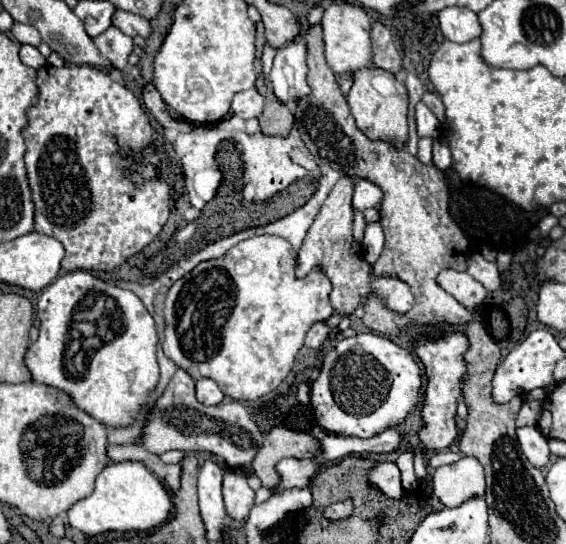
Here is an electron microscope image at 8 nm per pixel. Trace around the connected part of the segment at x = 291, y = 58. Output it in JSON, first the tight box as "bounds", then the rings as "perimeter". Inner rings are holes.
{"bounds":[270,38,310,106],"perimeter":[[[302,38],[292,40],[290,44],[278,48],[274,56],[274,64],[270,70],[270,82],[274,96],[286,104],[294,106],[300,98],[310,94],[310,86],[306,84],[306,44]]]}

